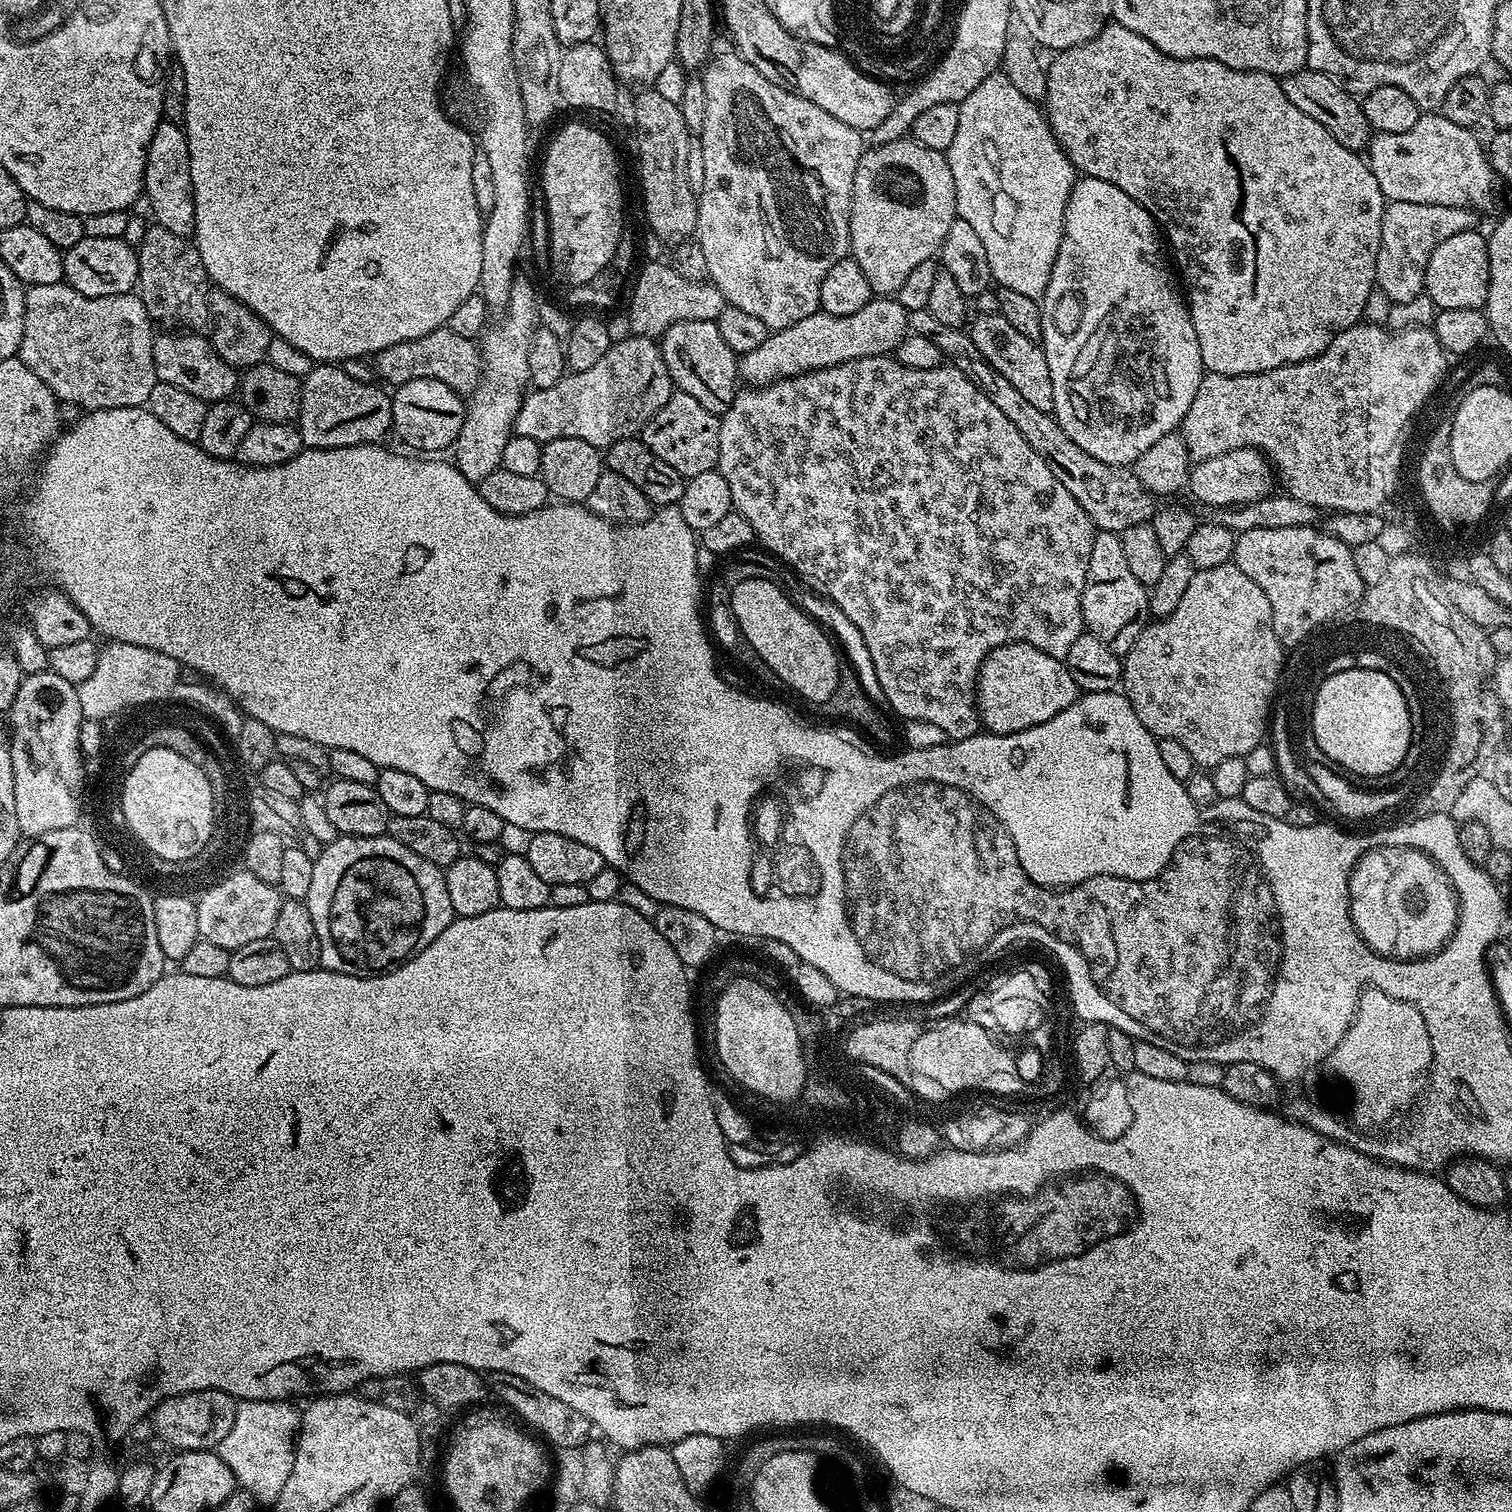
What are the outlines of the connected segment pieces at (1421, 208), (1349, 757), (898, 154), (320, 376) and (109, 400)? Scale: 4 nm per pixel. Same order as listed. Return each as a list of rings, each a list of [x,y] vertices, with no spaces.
[[[1391,201],[1382,214],[1382,238],[1376,259],[1376,288],[1384,292],[1392,304],[1408,304],[1424,292],[1426,266],[1430,254],[1459,232],[1477,227],[1477,213],[1470,208],[1430,206],[1418,202]]]
[[[1352,668],[1327,675],[1316,691],[1312,704],[1312,732],[1321,753],[1337,769],[1356,776],[1373,778],[1378,772],[1392,768],[1408,744],[1406,735],[1406,713],[1399,696],[1398,680],[1391,671]]]
[[[905,138],[869,147],[860,157],[858,170],[854,170],[848,247],[851,259],[862,266],[873,293],[895,294],[917,266],[933,259],[941,251],[946,234],[956,218],[954,174],[950,174],[945,153],[930,150],[914,139]]]
[[[320,362],[300,385],[298,427],[304,448],[345,448],[375,444],[392,428],[392,398],[379,383],[367,384],[332,362]]]
[[[66,282],[50,286],[31,286],[24,293],[24,329],[19,358],[30,366],[46,386],[65,405],[77,404],[80,410],[97,408],[143,408],[150,390],[157,384],[154,366],[154,321],[148,317],[139,295],[127,292],[121,296],[90,298],[78,294]]]

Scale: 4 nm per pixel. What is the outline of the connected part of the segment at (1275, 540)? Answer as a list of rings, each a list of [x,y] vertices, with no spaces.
[[[1316,526],[1246,530],[1236,537],[1232,560],[1270,598],[1276,632],[1284,640],[1298,640],[1317,621],[1332,618],[1364,596],[1366,585],[1354,566],[1352,548]]]

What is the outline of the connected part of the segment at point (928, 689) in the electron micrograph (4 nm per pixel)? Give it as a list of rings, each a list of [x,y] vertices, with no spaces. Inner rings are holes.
[[[871,356],[866,359],[852,360],[850,363],[837,365],[835,368],[820,368],[814,372],[804,372],[802,375],[790,376],[786,379],[775,380],[769,384],[750,386],[739,391],[736,401],[720,416],[720,463],[718,471],[722,478],[726,478],[726,486],[730,486],[730,498],[732,507],[735,511],[740,512],[750,526],[754,526],[756,531],[756,540],[764,543],[774,555],[780,560],[785,560],[790,567],[796,572],[801,572],[804,576],[809,576],[814,583],[820,584],[820,588],[829,596],[831,603],[854,622],[854,626],[862,634],[862,642],[866,642],[866,650],[870,650],[870,658],[874,662],[874,670],[878,674],[878,686],[882,686],[882,694],[886,694],[888,699],[888,708],[896,711],[898,715],[907,720],[921,720],[922,722],[932,722],[944,730],[949,741],[965,740],[967,736],[975,736],[981,731],[980,713],[976,707],[976,679],[980,676],[980,667],[982,662],[987,658],[989,652],[992,652],[998,646],[1003,644],[1029,644],[1035,648],[1041,648],[1046,654],[1051,656],[1063,657],[1069,650],[1070,645],[1080,637],[1080,633],[1085,631],[1084,615],[1082,614],[1082,590],[1086,586],[1086,570],[1090,566],[1090,550],[1092,549],[1092,538],[1094,535],[1094,525],[1092,520],[1078,506],[1074,494],[1054,478],[1050,466],[1030,450],[1030,442],[1018,434],[1018,426],[986,398],[962,374],[962,370],[951,366],[941,366],[934,370],[910,370],[910,366],[902,366],[893,357],[890,356]]]

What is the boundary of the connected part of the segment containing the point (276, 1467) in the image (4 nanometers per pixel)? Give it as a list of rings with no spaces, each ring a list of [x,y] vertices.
[[[241,1400],[234,1414],[230,1434],[222,1438],[218,1454],[234,1474],[237,1485],[257,1500],[270,1506],[277,1500],[282,1486],[290,1478],[296,1457],[296,1437],[299,1435],[301,1413],[285,1400]]]

